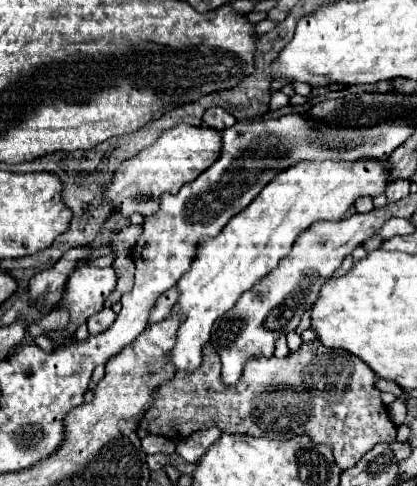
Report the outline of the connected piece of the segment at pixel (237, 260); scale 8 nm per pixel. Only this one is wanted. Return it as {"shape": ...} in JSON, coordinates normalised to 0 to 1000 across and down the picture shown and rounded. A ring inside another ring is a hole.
{"shape":[[[722,331],[674,352],[520,488],[482,496],[463,549],[424,578],[434,611],[410,648],[439,648],[444,660],[424,681],[424,710],[405,730],[410,747],[424,759],[472,759],[482,751],[482,718],[501,702],[516,656],[544,644],[578,603],[602,595],[688,529],[698,504],[736,467],[765,451],[823,451],[851,409],[918,397],[928,364],[933,352],[918,331]]]}

